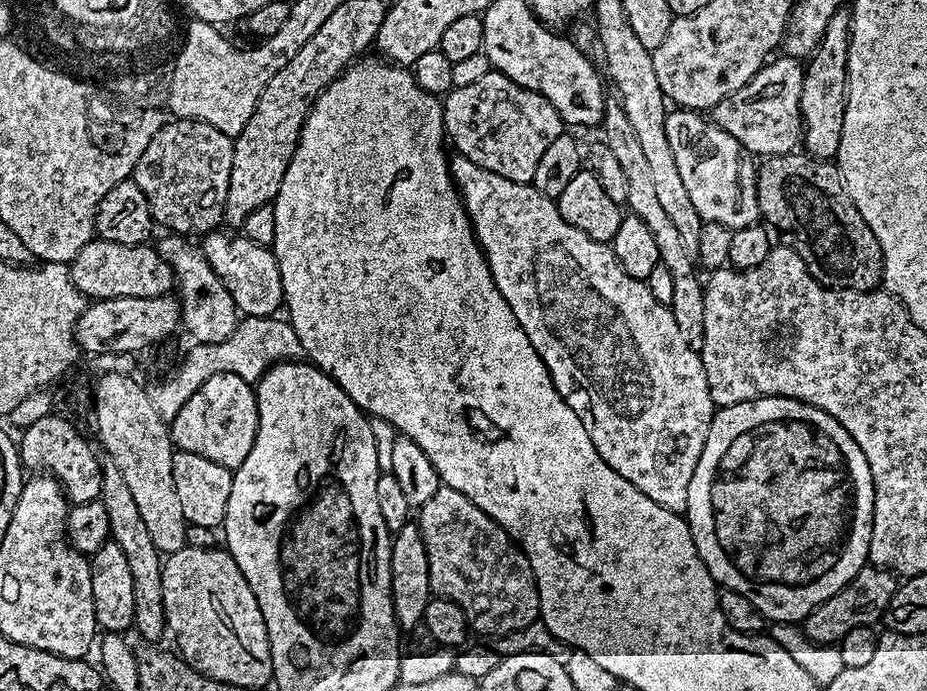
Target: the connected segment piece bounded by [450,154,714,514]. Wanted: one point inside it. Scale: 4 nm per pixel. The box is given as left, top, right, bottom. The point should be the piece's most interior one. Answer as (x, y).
(615, 355)

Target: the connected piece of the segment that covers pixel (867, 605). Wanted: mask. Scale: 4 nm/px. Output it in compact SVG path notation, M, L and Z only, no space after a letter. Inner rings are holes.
M865 566L838 594L826 598L826 602L819 604L814 611L804 617L802 627L806 638L815 644L839 645L850 630L873 627L877 622L883 621L884 612L890 606L890 598L894 598L898 580L886 568L873 568Z

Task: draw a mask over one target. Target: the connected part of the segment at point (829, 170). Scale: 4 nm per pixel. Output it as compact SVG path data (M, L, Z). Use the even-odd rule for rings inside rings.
M807 154L769 156L759 165L756 174L758 206L763 223L769 229L785 236L787 247L792 248L806 262L810 274L827 288L875 292L884 279L884 255L874 238L874 230L866 226L866 218L854 206L850 194L844 189L844 180L835 163L815 160Z

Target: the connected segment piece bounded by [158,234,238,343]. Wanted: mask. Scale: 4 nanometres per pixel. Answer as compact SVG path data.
M164 234L158 251L172 268L174 292L180 301L180 319L183 331L188 331L189 341L195 343L225 342L235 330L238 311L222 279L214 274L214 266L206 262L203 247L196 248L191 239L180 234Z

